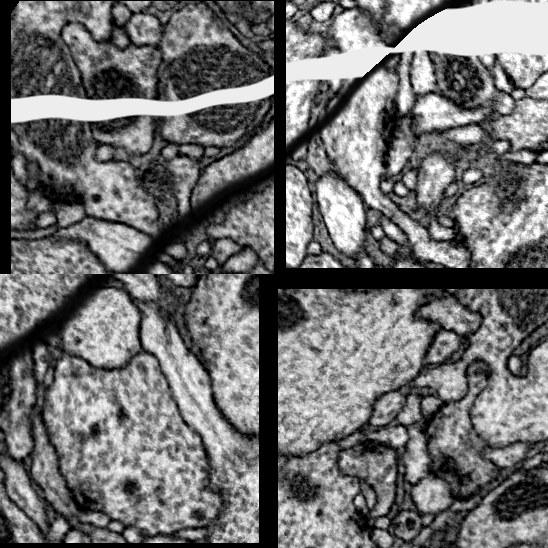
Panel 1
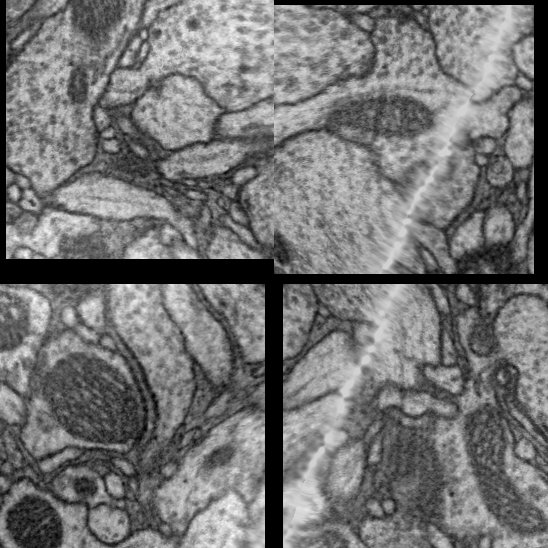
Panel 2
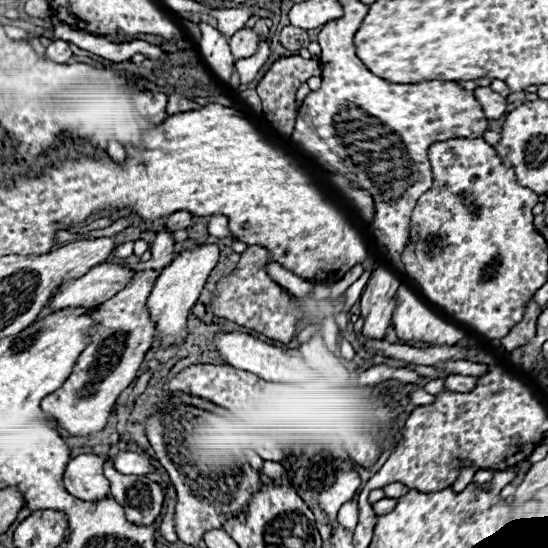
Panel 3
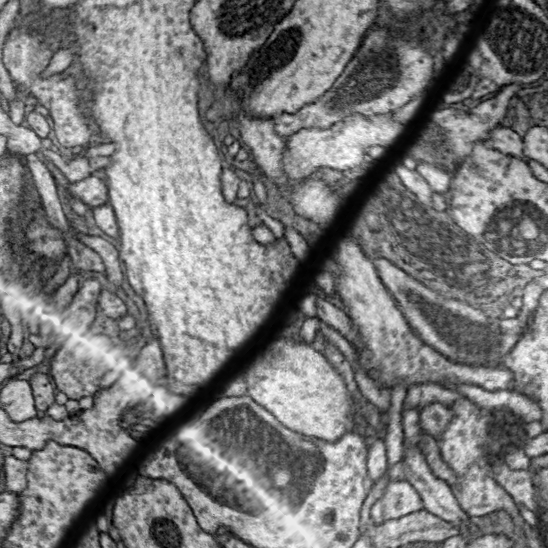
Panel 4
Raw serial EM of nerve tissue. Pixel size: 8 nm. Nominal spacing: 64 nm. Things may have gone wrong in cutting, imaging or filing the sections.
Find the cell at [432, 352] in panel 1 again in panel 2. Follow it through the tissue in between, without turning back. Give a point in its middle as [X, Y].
[448, 355]

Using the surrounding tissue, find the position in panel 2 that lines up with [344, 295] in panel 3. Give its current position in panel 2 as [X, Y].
[224, 193]

